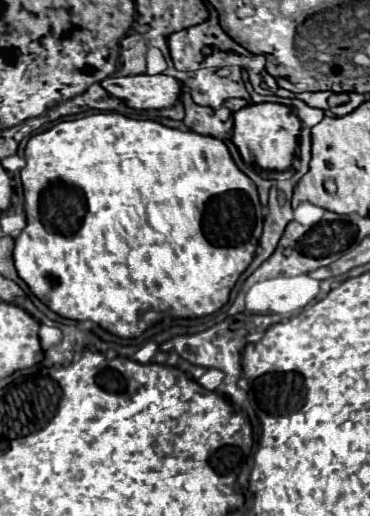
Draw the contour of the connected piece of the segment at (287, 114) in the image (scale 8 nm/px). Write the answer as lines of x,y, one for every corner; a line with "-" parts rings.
274,102
248,104
242,110
234,112
232,118
232,141
246,164
258,164
264,170
288,170
292,166
300,134
300,120
288,106

